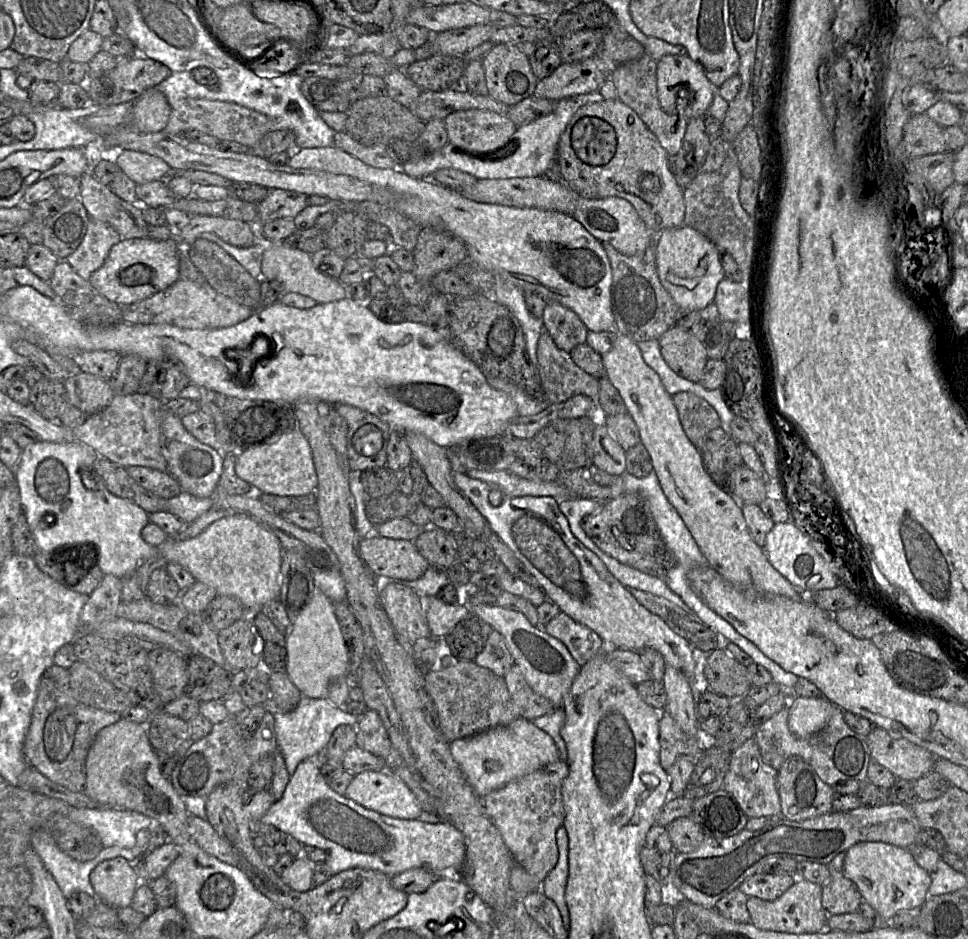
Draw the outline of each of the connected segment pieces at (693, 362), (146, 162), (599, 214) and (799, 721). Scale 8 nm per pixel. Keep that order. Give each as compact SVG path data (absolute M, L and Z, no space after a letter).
M675 325L658 340L662 357L673 371L689 381L700 382L709 358L705 347L690 329Z
M117 150L113 155L117 167L137 185L167 179L173 171L161 158L135 150Z
M607 197L602 199L578 198L571 216L601 243L609 243L626 256L632 256L656 241L652 232L639 217L635 208L625 199Z
M794 696L788 702L788 728L798 738L808 737L828 722L834 705L824 696L805 698Z

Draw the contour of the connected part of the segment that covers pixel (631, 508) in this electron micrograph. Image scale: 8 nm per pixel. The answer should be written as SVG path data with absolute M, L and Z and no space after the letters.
M624 492L617 498L604 502L599 510L582 519L581 526L587 536L601 551L615 558L620 563L635 568L643 573L664 579L667 572L677 564L677 558L667 549L661 537L650 510L649 503L637 493Z

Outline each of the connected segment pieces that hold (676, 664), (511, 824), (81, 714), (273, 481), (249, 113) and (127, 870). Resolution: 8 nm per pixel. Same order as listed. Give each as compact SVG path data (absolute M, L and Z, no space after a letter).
M454 472L452 478L457 487L486 519L489 528L514 552L528 572L534 576L538 587L560 608L561 612L592 629L609 648L638 652L646 647L657 650L662 654L666 665L680 670L688 680L692 680L695 671L692 644L685 636L679 635L672 629L665 620L642 606L629 589L610 573L602 560L572 534L567 518L560 511L560 501L550 496L503 496L501 504L495 507L489 502L488 496L492 490L490 484L460 472Z
M566 761L550 763L482 798L485 811L501 833L514 864L541 881L558 860L556 832L564 822L562 784L568 773Z
M53 664L45 670L38 684L23 747L26 762L51 781L73 792L84 792L89 749L101 729L121 718L119 713L92 708L79 702L71 689L68 669Z
M298 429L282 435L276 442L238 451L236 475L248 482L257 493L278 496L302 496L315 493L317 474L311 447Z
M187 98L178 108L171 109L164 131L171 135L183 135L190 130L198 130L219 140L235 141L251 148L271 131L271 120L262 113L232 102Z
M122 857L102 861L90 873L98 901L118 909L131 905L139 882L137 870Z

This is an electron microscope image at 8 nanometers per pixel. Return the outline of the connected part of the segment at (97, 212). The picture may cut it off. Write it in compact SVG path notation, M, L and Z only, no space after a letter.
M92 172L79 178L79 198L89 216L114 228L122 240L147 237L148 224L143 218L143 206L128 203L100 183Z

